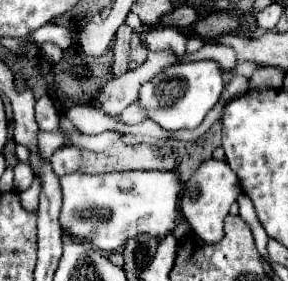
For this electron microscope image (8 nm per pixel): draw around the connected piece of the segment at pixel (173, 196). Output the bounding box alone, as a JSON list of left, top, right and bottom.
[61,171,181,251]

